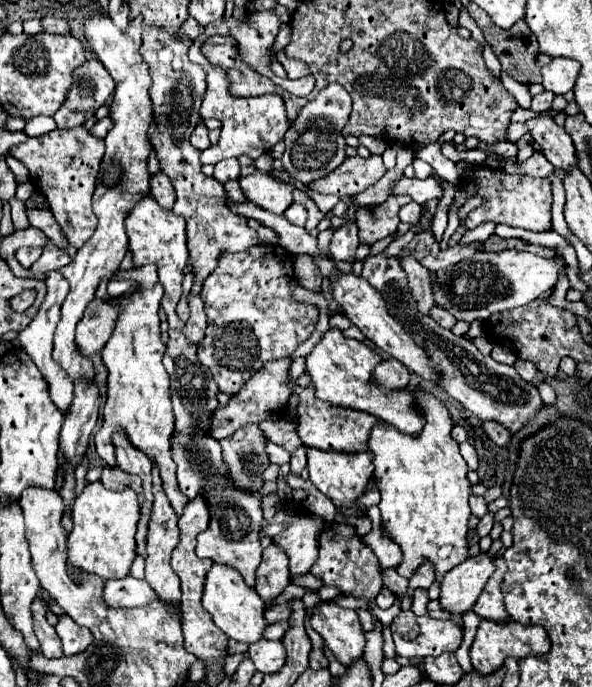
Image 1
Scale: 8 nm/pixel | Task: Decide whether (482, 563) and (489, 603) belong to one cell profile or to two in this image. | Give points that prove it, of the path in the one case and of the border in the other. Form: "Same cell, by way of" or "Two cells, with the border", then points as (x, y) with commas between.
Two cells, with the border (473, 610), (474, 605), (477, 604), (478, 597), (480, 597), (480, 593), (482, 593), (482, 589), (486, 586), (488, 579), (494, 574), (495, 556)

